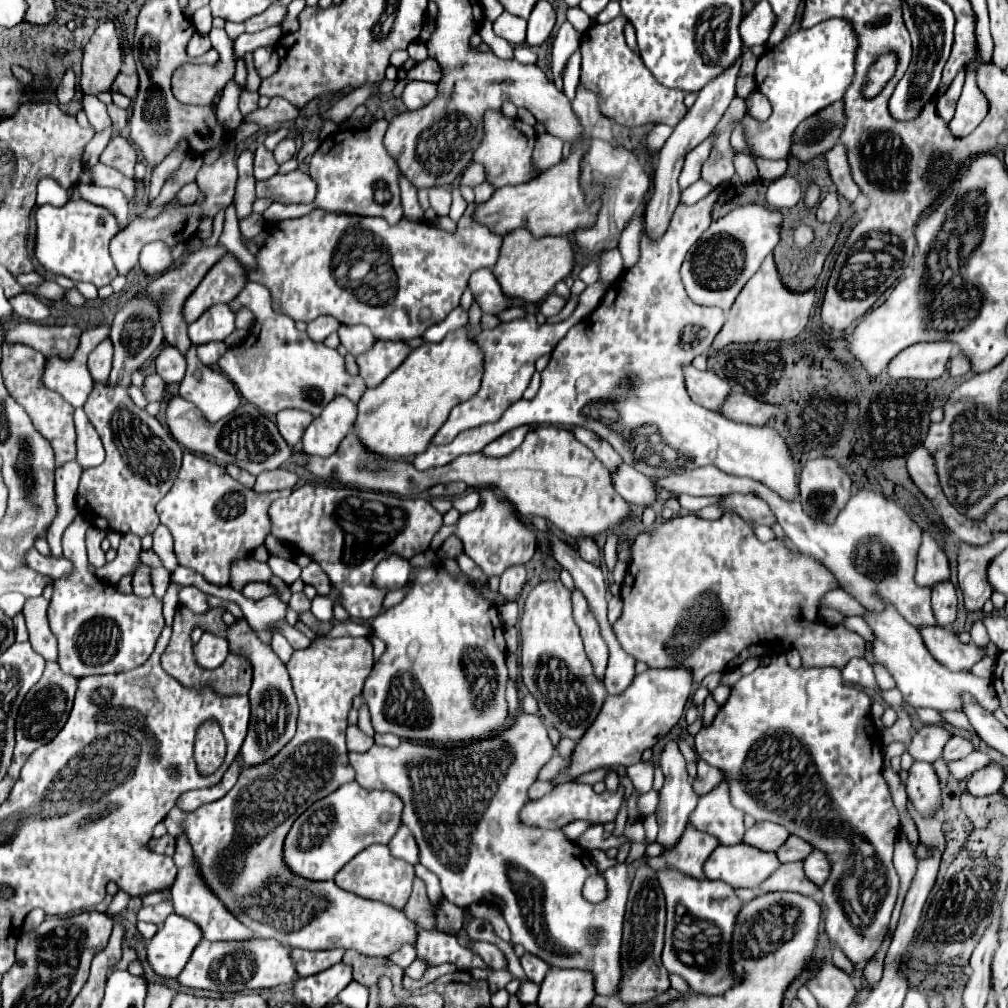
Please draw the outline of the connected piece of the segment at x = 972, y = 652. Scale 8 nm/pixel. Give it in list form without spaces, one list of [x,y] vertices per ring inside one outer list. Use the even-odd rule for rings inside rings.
[[[941,626],[921,628],[921,636],[933,658],[955,672],[971,670],[975,662],[979,662],[985,654],[989,654],[989,650],[979,650],[975,646],[963,644],[951,630]]]

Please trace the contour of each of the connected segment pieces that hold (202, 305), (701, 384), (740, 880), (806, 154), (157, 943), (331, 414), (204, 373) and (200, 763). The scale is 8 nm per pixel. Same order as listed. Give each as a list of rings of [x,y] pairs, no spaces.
[[[233,254],[221,258],[221,262],[217,262],[207,272],[207,276],[183,304],[183,316],[187,318],[187,324],[195,322],[213,304],[231,302],[245,284],[247,284],[245,270],[237,262],[237,258]]]
[[[691,364],[683,366],[683,374],[685,374],[685,386],[691,400],[709,410],[719,410],[719,406],[725,402],[725,396],[731,390],[729,384],[721,380],[715,372],[711,370],[701,372]]]
[[[717,846],[707,858],[703,872],[711,880],[723,880],[735,888],[759,888],[779,868],[775,852],[761,852],[753,846]]]
[[[833,102],[797,126],[795,138],[791,138],[791,156],[799,162],[809,162],[811,158],[825,154],[835,146],[843,126],[843,102]]]
[[[171,914],[163,928],[149,940],[147,962],[155,974],[175,978],[189,962],[193,948],[201,940],[201,930],[187,918]]]
[[[337,396],[333,402],[329,402],[321,416],[307,426],[303,434],[303,454],[331,456],[339,442],[351,432],[357,416],[355,410],[357,406],[343,396]]]
[[[191,346],[187,352],[187,372],[181,380],[179,394],[195,404],[209,422],[219,422],[219,418],[225,418],[241,404],[241,398],[225,374],[199,362],[195,348]]]
[[[207,720],[196,732],[194,758],[201,774],[213,774],[225,758],[225,738],[215,720]]]

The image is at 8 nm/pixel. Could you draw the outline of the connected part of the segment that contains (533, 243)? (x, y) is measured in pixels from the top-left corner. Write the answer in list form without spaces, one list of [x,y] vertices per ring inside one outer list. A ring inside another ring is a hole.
[[[515,230],[503,238],[499,260],[493,266],[493,274],[499,278],[499,286],[511,298],[523,302],[541,302],[553,286],[567,278],[573,270],[573,248],[563,236],[543,236],[535,238],[527,230]]]

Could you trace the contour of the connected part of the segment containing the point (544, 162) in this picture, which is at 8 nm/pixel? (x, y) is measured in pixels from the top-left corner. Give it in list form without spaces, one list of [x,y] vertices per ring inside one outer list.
[[[539,134],[535,150],[533,150],[533,162],[541,170],[547,170],[553,164],[561,162],[561,150],[563,150],[563,142],[559,138],[549,134]]]

